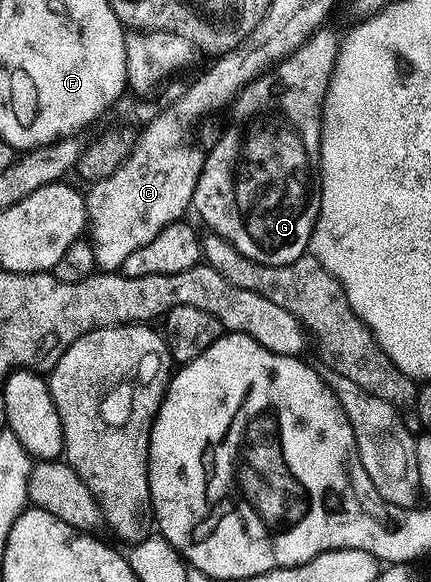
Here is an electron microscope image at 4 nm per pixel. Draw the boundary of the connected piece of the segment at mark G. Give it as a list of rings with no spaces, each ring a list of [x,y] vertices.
[[[320,30],[313,33],[301,47],[288,56],[280,64],[276,64],[269,72],[263,73],[252,84],[243,87],[242,98],[235,101],[233,111],[235,111],[235,125],[228,127],[220,142],[206,153],[203,161],[203,169],[197,178],[195,187],[195,199],[193,201],[193,212],[196,212],[210,231],[216,236],[225,238],[245,258],[253,258],[253,262],[264,264],[265,266],[285,266],[289,262],[297,262],[308,251],[311,243],[311,235],[317,222],[319,213],[319,203],[321,202],[321,181],[319,178],[319,143],[321,142],[321,126],[323,125],[323,103],[327,97],[327,87],[331,81],[331,72],[335,69],[335,59],[339,53],[340,37],[334,36],[328,30]]]

